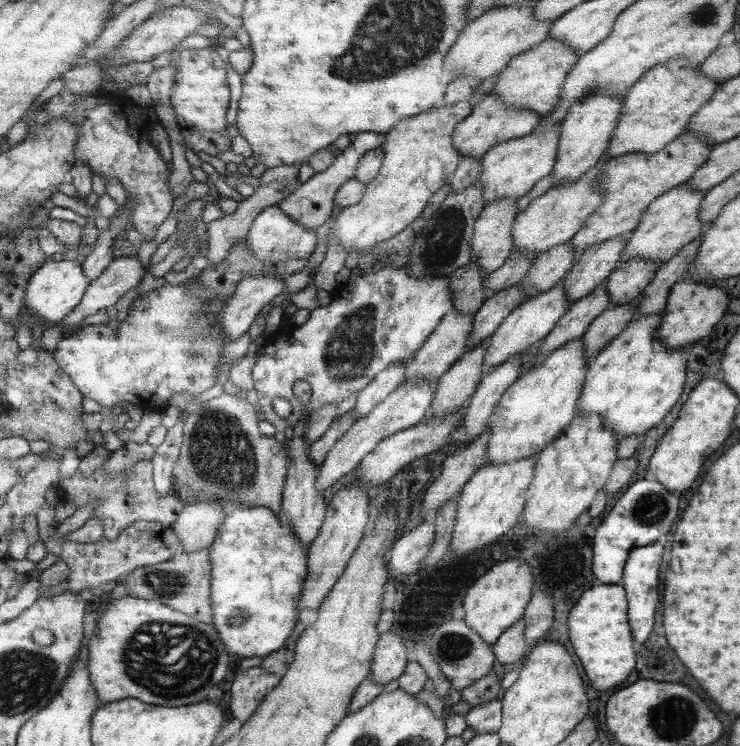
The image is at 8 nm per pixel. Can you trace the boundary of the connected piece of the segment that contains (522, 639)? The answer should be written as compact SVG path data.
M522 618L522 621L506 629L493 644L492 650L500 664L518 664L519 659L524 656L524 652L526 652L528 647L525 628L526 622Z

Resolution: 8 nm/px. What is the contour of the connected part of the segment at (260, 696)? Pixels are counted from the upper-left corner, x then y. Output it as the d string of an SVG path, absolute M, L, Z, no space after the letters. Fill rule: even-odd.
M261 665L239 671L231 686L232 716L244 724L257 712L266 694L274 690L281 680L278 675L262 670Z

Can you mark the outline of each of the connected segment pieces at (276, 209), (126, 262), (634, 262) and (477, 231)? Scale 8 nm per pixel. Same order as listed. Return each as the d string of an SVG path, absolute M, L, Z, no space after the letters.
M280 206L266 207L252 221L252 226L246 236L248 250L258 258L268 262L284 262L288 258L310 258L316 246L316 231L306 228L300 222L290 218Z
M118 252L104 272L96 280L92 280L81 304L63 319L62 324L77 325L103 309L110 311L130 288L136 288L142 282L148 269L149 266L143 266L138 257Z
M632 258L616 268L604 282L609 308L634 302L657 276L658 264L646 258Z
M498 198L486 204L477 224L473 226L472 260L478 262L482 274L491 274L501 268L514 252L514 224L517 224L518 199Z

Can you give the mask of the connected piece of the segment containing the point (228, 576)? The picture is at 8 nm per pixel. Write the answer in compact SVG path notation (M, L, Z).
M230 507L226 520L209 546L213 559L214 621L225 646L237 660L260 658L284 648L301 612L302 591L309 576L309 548L294 534L294 528L285 519L278 518L269 507Z

